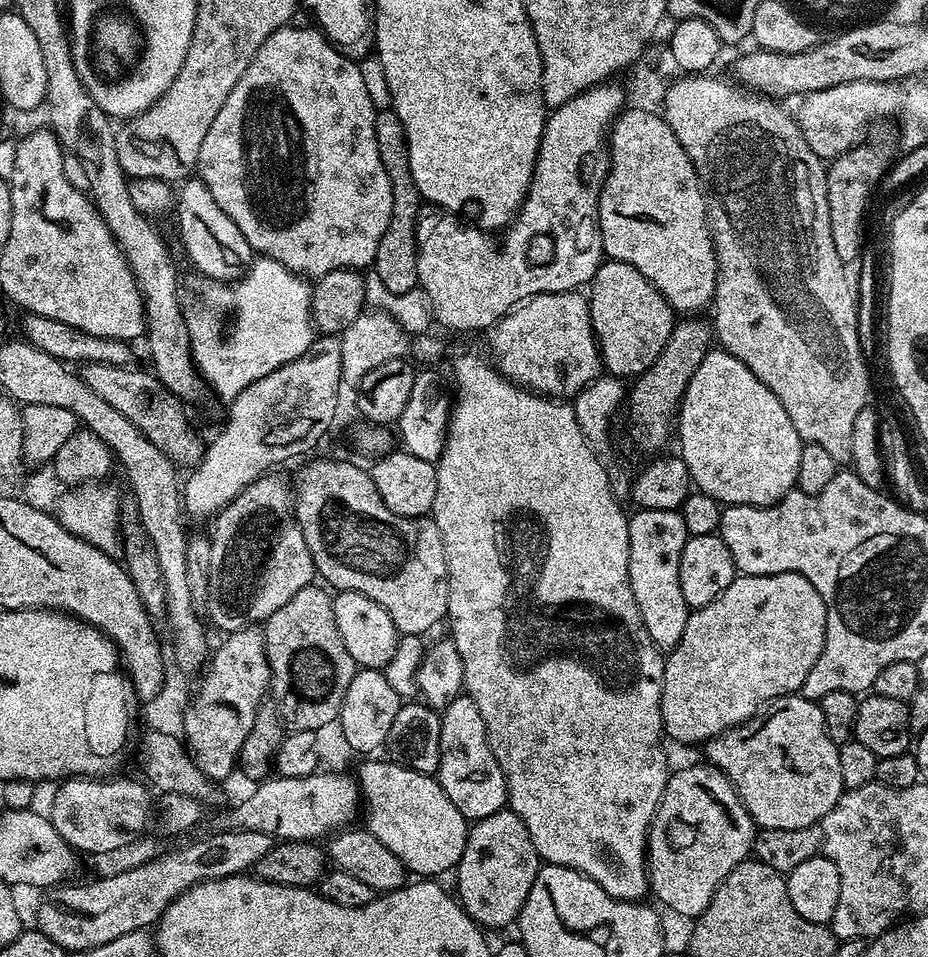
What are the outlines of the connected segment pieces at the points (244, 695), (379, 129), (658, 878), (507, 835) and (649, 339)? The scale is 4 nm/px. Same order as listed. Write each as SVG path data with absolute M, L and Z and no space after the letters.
M259 627L239 628L237 632L227 633L223 639L207 661L208 673L200 684L200 693L197 691L189 699L182 737L198 770L213 782L226 779L232 767L237 767L242 742L246 742L246 734L250 734L250 726L254 726L254 718L265 703L272 682L264 634Z
M377 111L374 138L378 142L378 158L382 158L382 166L386 166L386 178L390 178L390 190L394 194L390 222L386 225L386 234L382 234L382 242L378 242L374 274L382 278L382 286L386 286L390 294L406 294L406 290L417 287L420 282L416 257L416 221L420 218L422 201L410 174L406 134L396 112Z
M707 762L669 775L648 837L646 859L650 892L680 916L702 915L714 890L743 860L749 859L757 827L740 795L722 770Z
M511 810L495 812L475 821L468 829L466 850L462 850L462 858L454 869L455 895L468 911L469 918L476 921L481 929L515 925L541 863L522 818Z
M617 260L601 262L592 283L587 285L586 295L603 371L617 378L641 376L663 352L677 324L677 313L651 282L634 270L634 266Z

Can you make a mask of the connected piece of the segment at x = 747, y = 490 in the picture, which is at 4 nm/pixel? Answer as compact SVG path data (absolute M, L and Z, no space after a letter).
M710 350L702 358L698 370L690 378L678 409L680 448L678 454L690 470L693 485L710 494L722 506L745 504L765 508L778 502L787 492L796 488L798 462L802 459L802 446L790 414L782 410L782 402L734 354L723 350Z

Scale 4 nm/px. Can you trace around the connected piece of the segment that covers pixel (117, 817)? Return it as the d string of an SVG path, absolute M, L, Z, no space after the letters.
M91 776L68 778L52 796L50 819L54 830L58 830L61 838L77 853L93 852L100 856L103 852L116 852L134 843L136 836L142 835L148 824L150 828L153 823L154 796L139 779L108 779Z

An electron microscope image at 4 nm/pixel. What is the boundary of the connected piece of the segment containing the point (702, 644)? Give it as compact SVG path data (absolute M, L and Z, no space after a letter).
M793 572L786 574L774 574L773 576L746 576L737 575L736 579L714 598L706 606L689 611L686 630L682 630L682 638L678 638L678 646L674 646L667 653L664 662L664 685L662 686L662 722L664 723L665 737L670 741L677 740L680 744L700 744L714 739L718 734L729 732L731 728L737 728L742 722L749 720L755 712L760 711L768 701L778 698L779 696L790 696L799 693L800 687L806 682L806 674L814 670L814 662L824 649L826 642L826 606L822 602L822 594Z

